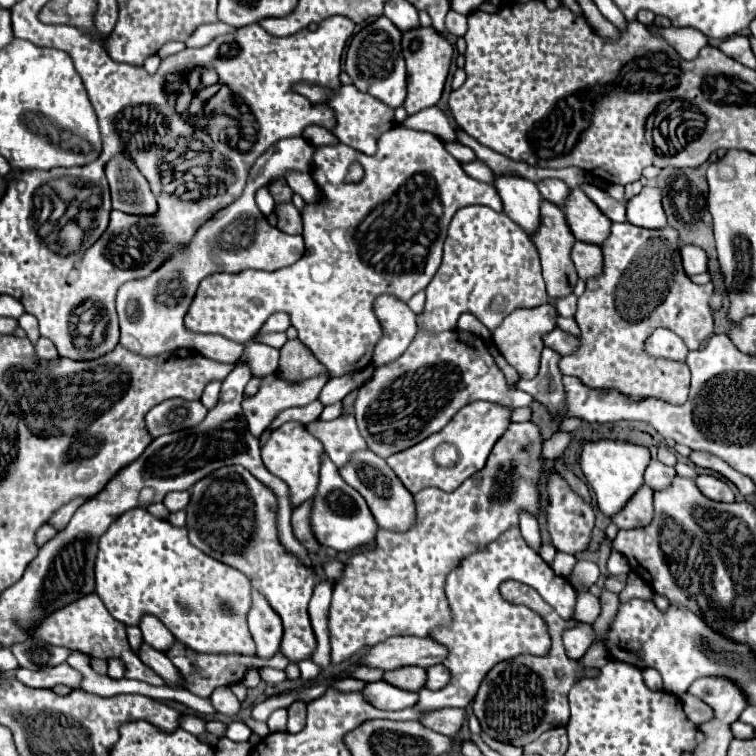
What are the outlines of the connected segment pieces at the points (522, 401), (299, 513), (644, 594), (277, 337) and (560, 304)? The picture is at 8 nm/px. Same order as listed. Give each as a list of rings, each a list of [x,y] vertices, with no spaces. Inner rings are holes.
[[[460,328],[438,336],[416,332],[408,350],[398,360],[376,368],[374,376],[362,386],[354,404],[354,416],[370,450],[388,458],[442,430],[460,408],[476,400],[516,408],[532,404],[530,394],[508,390],[502,370],[496,366],[488,344],[480,336]]]
[[[312,498],[306,500],[302,506],[294,508],[292,530],[294,530],[294,536],[298,538],[298,542],[302,546],[306,546],[306,550],[310,550],[310,554],[316,554],[320,550],[320,546],[318,546],[318,540],[314,540],[314,534],[310,534],[310,506],[314,506]]]
[[[628,574],[628,580],[626,580],[626,588],[620,592],[620,602],[630,602],[634,598],[640,598],[640,600],[652,600],[654,596],[654,590],[650,590],[650,586],[646,582],[642,582],[642,578],[638,578],[636,574]]]
[[[258,333],[253,341],[260,342],[263,344],[268,344],[276,349],[282,348],[282,346],[287,342],[288,338],[286,333],[271,333],[271,334],[260,334]]]
[[[570,294],[566,298],[560,298],[560,300],[554,300],[554,306],[558,310],[560,316],[564,318],[574,318],[574,310],[576,310],[576,296]]]

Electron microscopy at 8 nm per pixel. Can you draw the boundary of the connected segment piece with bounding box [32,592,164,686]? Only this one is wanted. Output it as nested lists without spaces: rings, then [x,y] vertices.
[[[96,592],[86,594],[80,600],[56,610],[48,618],[44,618],[40,622],[40,626],[32,632],[38,634],[38,638],[42,638],[44,642],[48,642],[52,646],[62,646],[68,650],[80,650],[92,658],[108,660],[108,658],[118,656],[126,664],[126,678],[136,678],[136,680],[148,682],[152,686],[164,686],[164,680],[152,668],[146,668],[140,662],[140,658],[136,658],[136,654],[130,650],[128,638],[126,638],[126,624],[120,624],[116,618],[112,618],[108,614],[108,610],[104,608],[104,604],[100,602]]]

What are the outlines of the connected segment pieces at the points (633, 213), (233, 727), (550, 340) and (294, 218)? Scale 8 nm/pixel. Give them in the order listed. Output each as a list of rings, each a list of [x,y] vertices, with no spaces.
[[[648,184],[640,194],[626,202],[628,222],[640,228],[662,228],[666,226],[666,214],[662,210],[662,190]]]
[[[232,720],[232,722],[228,722],[226,738],[230,738],[232,742],[246,742],[250,734],[252,734],[252,730],[250,730],[244,722],[240,722],[240,720]]]
[[[554,328],[546,338],[544,338],[544,344],[550,346],[552,350],[556,350],[558,354],[562,356],[568,356],[568,354],[574,354],[580,346],[580,336],[574,336],[570,332],[564,332],[560,328]]]
[[[292,202],[276,206],[278,212],[278,228],[286,234],[302,234],[302,216]]]

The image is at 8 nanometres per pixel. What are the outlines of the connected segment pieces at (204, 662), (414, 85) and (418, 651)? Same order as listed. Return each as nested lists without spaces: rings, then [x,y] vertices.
[[[174,642],[174,646],[166,652],[166,656],[172,660],[172,664],[182,672],[186,688],[202,698],[208,698],[212,694],[214,688],[218,686],[228,686],[228,684],[236,684],[244,678],[246,668],[262,668],[262,666],[272,666],[278,670],[284,670],[288,666],[288,660],[278,652],[276,656],[272,656],[270,660],[260,660],[258,656],[240,656],[240,654],[200,654],[190,650],[186,644],[182,642]]]
[[[420,26],[418,30],[408,30],[404,34],[402,52],[404,52],[406,68],[408,68],[408,96],[404,100],[404,108],[408,114],[414,114],[422,108],[434,106],[440,100],[454,50],[444,34],[438,34],[432,26],[430,28]]]
[[[388,638],[374,646],[364,658],[362,664],[382,670],[396,670],[402,666],[422,666],[430,668],[446,660],[446,646],[426,638]]]

